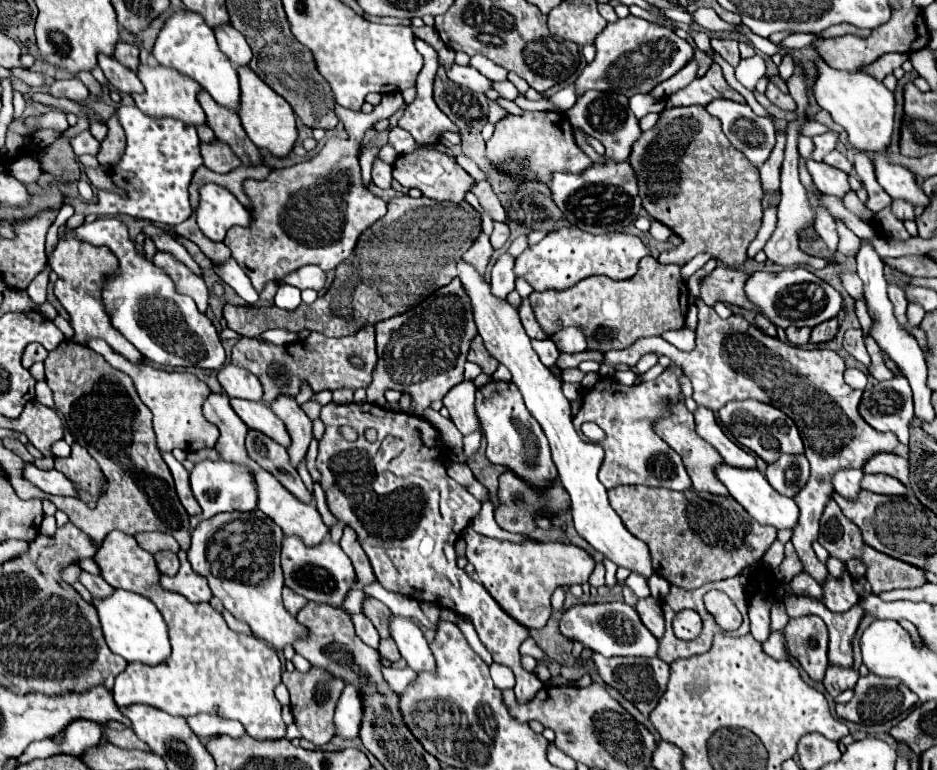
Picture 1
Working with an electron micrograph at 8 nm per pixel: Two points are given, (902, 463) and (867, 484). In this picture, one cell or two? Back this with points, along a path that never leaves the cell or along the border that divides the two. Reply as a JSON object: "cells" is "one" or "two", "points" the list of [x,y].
{"cells":"two","points":[[865,475],[871,473],[887,474],[908,487]]}

